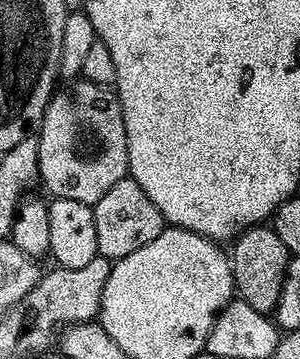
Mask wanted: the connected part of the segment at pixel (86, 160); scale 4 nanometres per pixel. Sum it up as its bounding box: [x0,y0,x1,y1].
[36,78,128,204]

